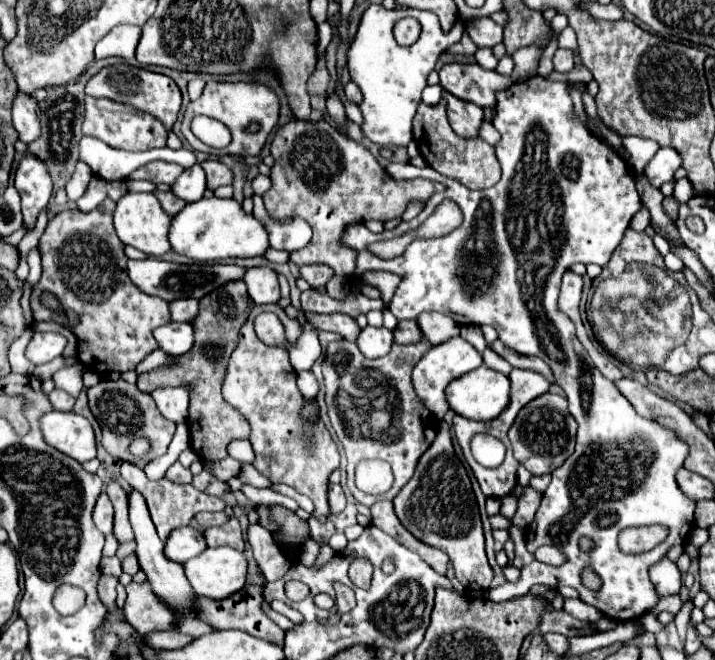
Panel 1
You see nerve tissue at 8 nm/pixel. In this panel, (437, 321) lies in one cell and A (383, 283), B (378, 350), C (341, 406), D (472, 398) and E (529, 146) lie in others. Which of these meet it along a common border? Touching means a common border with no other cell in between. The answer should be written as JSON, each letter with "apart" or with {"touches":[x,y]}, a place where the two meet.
{"A":"apart","B":"apart","C":{"touches":[428,340]},"D":"apart","E":{"touches":[440,313]}}

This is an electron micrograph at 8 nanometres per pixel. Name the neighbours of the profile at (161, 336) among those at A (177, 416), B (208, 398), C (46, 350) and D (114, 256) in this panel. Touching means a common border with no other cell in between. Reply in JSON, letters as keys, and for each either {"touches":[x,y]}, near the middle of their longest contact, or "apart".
{"A":"apart","B":{"touches":[191,345]},"C":"apart","D":{"touches":[155,329]}}

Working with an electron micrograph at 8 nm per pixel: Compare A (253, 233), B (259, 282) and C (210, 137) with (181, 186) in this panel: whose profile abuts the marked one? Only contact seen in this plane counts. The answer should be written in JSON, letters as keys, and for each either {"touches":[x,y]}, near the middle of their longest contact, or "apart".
{"A":{"touches":[195,201]},"B":"apart","C":"apart"}

